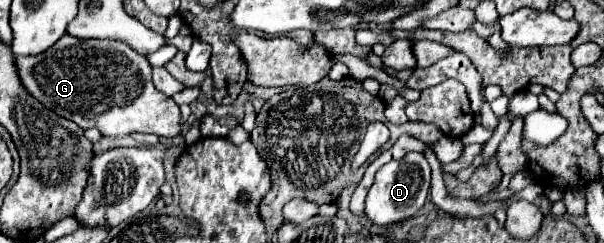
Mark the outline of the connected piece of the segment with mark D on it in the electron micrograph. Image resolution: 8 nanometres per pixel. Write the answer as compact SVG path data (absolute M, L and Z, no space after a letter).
M409 153L401 161L391 161L383 165L375 173L375 183L369 189L369 195L365 199L365 217L369 223L377 227L389 227L403 223L405 219L413 217L423 205L429 195L429 183L431 183L431 167L421 153Z

